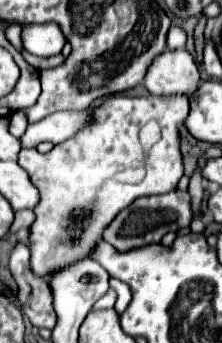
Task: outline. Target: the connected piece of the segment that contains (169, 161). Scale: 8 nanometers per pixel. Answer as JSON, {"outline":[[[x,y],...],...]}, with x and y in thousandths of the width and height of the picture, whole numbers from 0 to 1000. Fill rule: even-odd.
{"outline":[[[491,280],[482,309],[437,321],[428,356],[347,397],[239,426],[212,449],[176,449],[158,431],[86,443],[86,484],[122,496],[185,566],[140,659],[140,781],[158,799],[203,810],[212,787],[392,746],[392,729],[455,694],[464,659],[608,577],[797,548],[824,513],[806,367],[842,338],[851,292],[824,280]]]}

